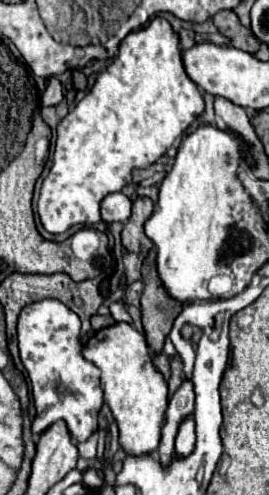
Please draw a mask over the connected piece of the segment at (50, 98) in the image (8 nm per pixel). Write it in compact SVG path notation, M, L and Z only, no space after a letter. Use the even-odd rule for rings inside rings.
M56 77L48 79L48 86L43 92L43 106L57 106L64 99L63 86Z

